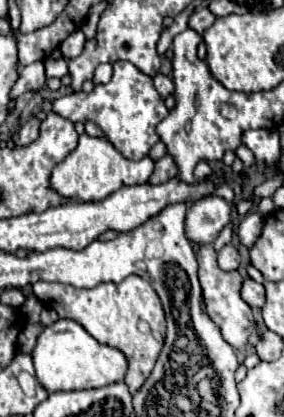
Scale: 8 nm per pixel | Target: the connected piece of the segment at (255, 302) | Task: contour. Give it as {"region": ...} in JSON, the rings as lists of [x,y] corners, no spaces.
{"region":[[[247,278],[245,282],[243,282],[243,290],[241,290],[241,296],[243,296],[243,300],[251,306],[251,308],[263,308],[263,304],[265,304],[265,288],[263,288],[263,284],[259,284],[259,282],[255,282],[255,280],[251,280],[251,278]]]}

